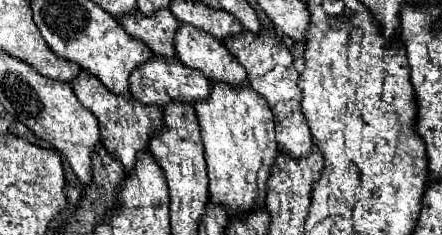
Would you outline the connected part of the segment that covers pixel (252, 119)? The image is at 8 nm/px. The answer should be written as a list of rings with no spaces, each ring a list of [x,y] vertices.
[[[211,84],[211,100],[207,100],[207,104],[195,104],[195,112],[201,124],[201,138],[205,144],[211,202],[223,204],[229,216],[241,216],[241,212],[251,212],[263,206],[267,194],[267,178],[271,174],[271,166],[277,156],[273,112],[267,100],[259,96],[249,84],[243,84],[243,88],[227,88],[227,84]]]

